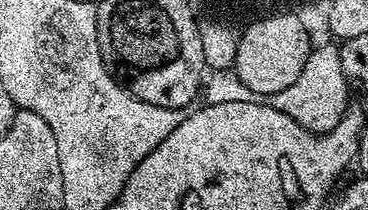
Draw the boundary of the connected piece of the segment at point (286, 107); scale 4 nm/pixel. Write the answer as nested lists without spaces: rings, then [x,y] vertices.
[[[335,41],[319,44],[312,48],[306,59],[301,76],[293,81],[293,85],[277,94],[267,97],[267,102],[278,112],[293,117],[310,134],[327,134],[340,124],[347,114],[349,104],[350,82],[341,67],[340,44]]]

